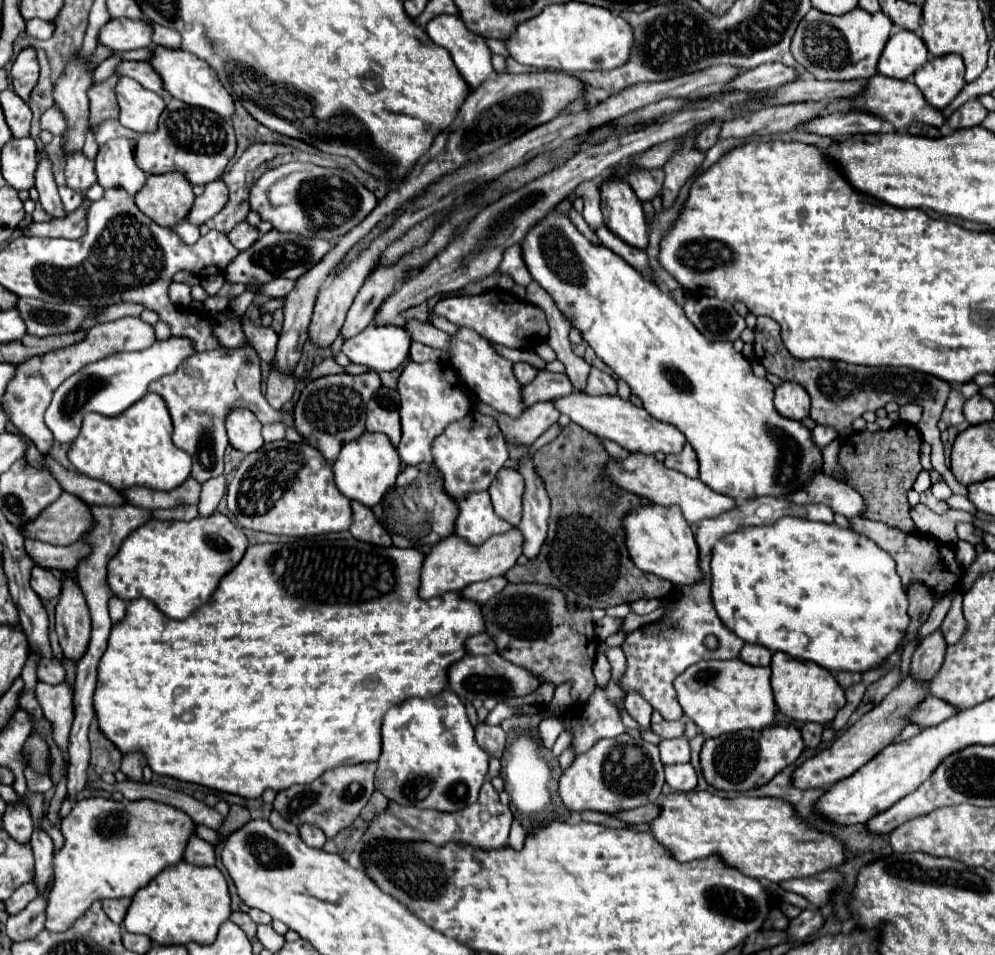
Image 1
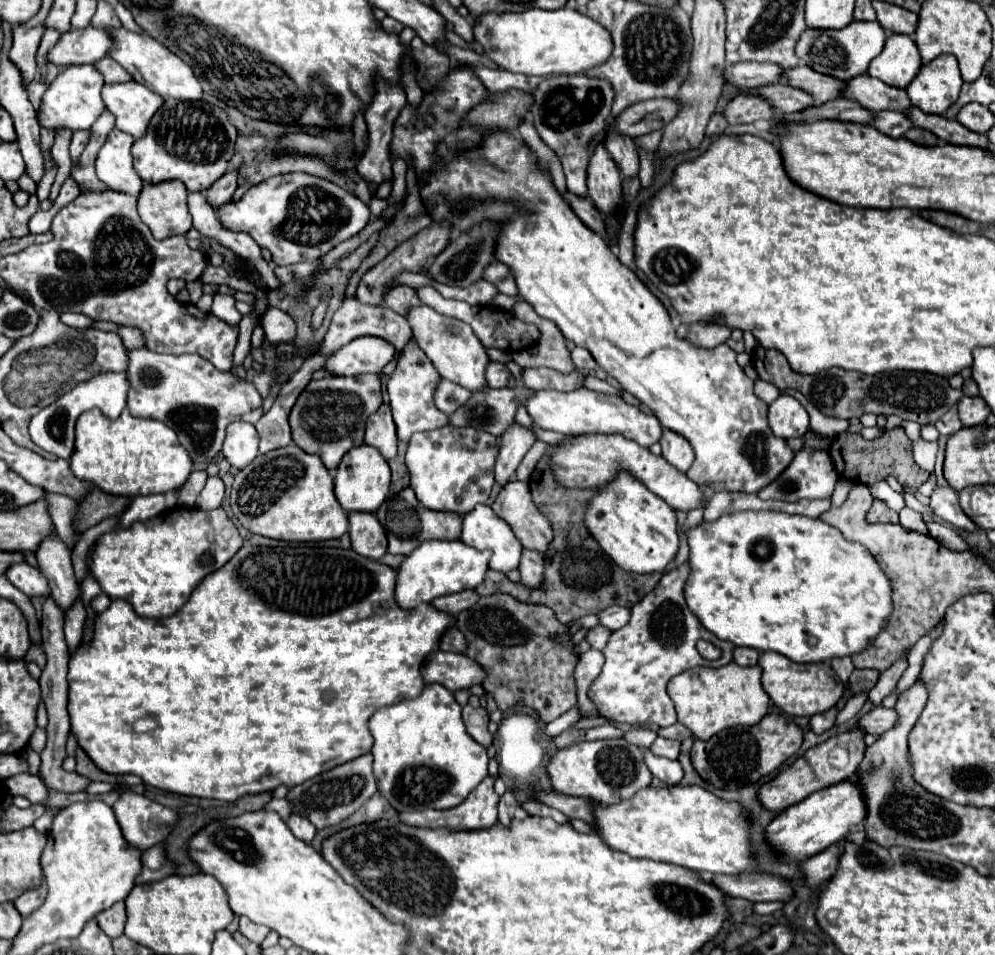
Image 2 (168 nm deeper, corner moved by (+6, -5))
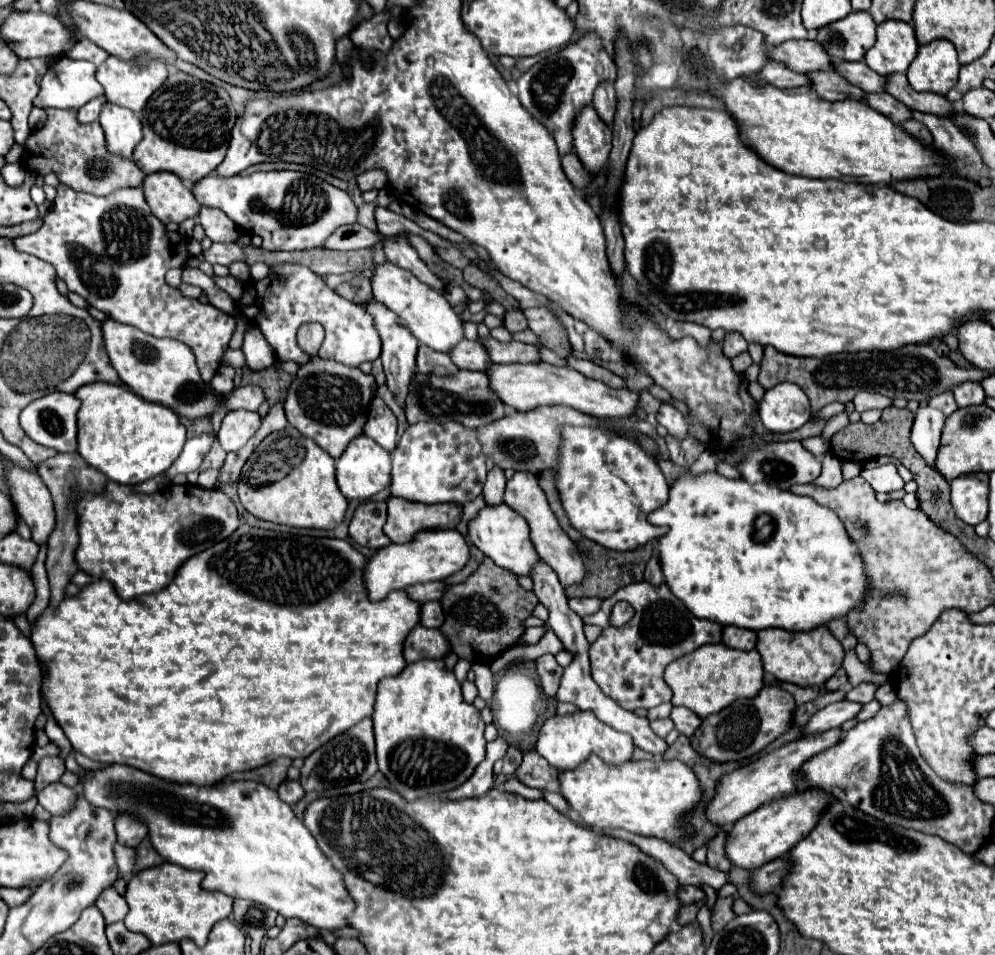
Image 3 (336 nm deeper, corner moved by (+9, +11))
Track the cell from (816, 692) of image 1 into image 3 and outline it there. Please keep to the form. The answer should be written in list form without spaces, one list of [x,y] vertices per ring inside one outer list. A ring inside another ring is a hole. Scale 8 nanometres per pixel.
[[[817,626],[809,632],[787,632],[783,628],[765,628],[759,632],[757,650],[763,658],[763,668],[777,680],[799,686],[823,686],[841,668],[845,650],[829,632],[827,626]]]

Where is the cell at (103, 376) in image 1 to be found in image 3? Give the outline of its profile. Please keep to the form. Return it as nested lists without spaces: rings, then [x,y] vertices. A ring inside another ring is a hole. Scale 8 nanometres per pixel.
[[[63,392],[47,394],[31,402],[21,412],[21,428],[31,440],[35,440],[41,446],[53,448],[57,452],[77,452],[77,410],[79,406],[81,404],[73,394],[63,394]]]

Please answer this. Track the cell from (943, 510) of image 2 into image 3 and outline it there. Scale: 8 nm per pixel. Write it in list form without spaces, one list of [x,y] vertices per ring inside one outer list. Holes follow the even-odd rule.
[[[921,406],[915,414],[915,424],[911,430],[911,442],[929,466],[935,464],[943,424],[945,424],[945,414],[937,408]]]

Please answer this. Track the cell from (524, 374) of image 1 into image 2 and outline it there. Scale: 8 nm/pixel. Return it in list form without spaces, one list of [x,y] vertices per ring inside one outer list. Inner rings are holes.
[[[492,362],[488,364],[488,384],[490,388],[506,388],[510,380],[510,370],[506,364]]]

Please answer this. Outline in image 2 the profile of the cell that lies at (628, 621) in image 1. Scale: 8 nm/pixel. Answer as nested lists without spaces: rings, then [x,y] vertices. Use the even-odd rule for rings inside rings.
[[[596,626],[596,628],[592,628],[590,634],[588,634],[588,642],[590,642],[592,648],[602,650],[602,648],[608,644],[610,634],[612,634],[610,628],[606,628],[606,626]]]

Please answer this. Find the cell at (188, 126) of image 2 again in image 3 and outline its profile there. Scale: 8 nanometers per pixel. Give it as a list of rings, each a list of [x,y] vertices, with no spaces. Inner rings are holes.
[[[171,72],[141,112],[143,140],[137,144],[131,160],[145,174],[173,172],[183,182],[193,184],[223,162],[235,120],[233,102],[223,88],[201,82],[185,72]]]

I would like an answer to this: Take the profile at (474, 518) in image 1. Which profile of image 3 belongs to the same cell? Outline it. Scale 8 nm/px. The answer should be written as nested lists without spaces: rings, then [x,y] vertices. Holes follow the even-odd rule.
[[[501,504],[499,508],[485,506],[479,516],[469,522],[469,542],[489,556],[499,568],[505,568],[515,576],[531,576],[533,566],[539,562],[539,554],[529,536],[529,526],[513,510],[509,510],[507,504]]]

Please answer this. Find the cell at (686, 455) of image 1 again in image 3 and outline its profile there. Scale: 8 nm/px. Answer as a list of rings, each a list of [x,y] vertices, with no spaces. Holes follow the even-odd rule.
[[[661,404],[659,408],[659,414],[657,414],[657,422],[663,424],[671,436],[677,436],[677,438],[687,438],[687,424],[685,424],[685,418],[683,414],[671,406],[671,404]]]

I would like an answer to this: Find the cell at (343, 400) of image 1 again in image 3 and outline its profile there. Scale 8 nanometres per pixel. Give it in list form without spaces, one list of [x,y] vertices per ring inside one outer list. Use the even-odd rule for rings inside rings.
[[[313,358],[301,366],[285,398],[285,414],[293,428],[315,440],[329,456],[339,458],[347,444],[363,434],[369,404],[375,396],[377,384],[371,374],[363,374],[355,366]]]

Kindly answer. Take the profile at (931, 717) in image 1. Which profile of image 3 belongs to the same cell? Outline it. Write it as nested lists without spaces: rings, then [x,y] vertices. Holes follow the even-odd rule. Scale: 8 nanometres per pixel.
[[[847,700],[829,704],[811,716],[811,720],[807,722],[801,734],[811,736],[811,734],[827,732],[829,728],[839,728],[845,720],[853,720],[859,710],[861,710],[861,704],[847,704]]]

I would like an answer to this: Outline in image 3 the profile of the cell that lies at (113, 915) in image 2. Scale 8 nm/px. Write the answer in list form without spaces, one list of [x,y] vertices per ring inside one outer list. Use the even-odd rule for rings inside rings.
[[[119,878],[115,884],[105,888],[95,902],[95,906],[101,910],[107,924],[123,920],[125,914],[129,912],[127,902],[125,902],[125,886],[127,886],[127,882],[123,878]]]

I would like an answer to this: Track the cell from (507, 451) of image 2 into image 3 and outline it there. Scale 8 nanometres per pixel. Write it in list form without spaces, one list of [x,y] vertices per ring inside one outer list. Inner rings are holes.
[[[493,468],[487,474],[487,482],[485,482],[485,490],[483,490],[483,498],[487,506],[499,506],[503,502],[503,492],[505,492],[505,476],[503,470]]]

